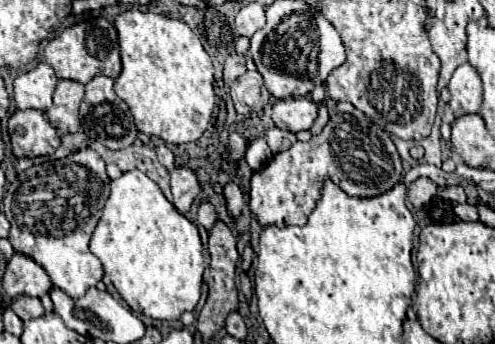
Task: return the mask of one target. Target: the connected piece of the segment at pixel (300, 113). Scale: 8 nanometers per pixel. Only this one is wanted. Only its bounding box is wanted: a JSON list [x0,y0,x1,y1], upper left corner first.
[273,97,317,133]

